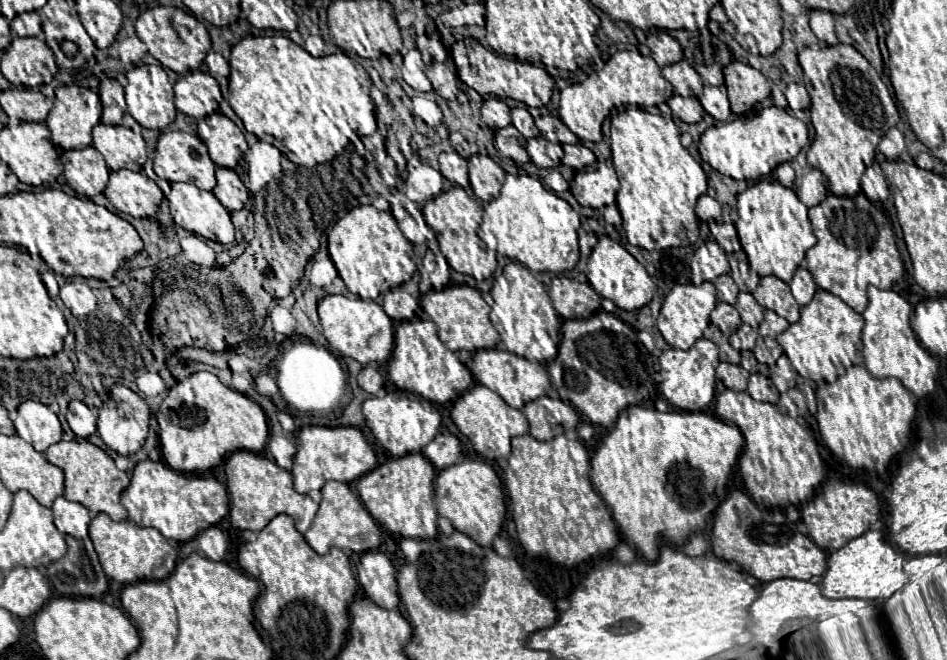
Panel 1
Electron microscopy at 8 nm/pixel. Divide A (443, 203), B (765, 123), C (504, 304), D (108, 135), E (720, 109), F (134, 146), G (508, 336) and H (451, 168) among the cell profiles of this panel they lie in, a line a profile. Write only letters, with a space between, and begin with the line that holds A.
A
B
C G
D F
E
H

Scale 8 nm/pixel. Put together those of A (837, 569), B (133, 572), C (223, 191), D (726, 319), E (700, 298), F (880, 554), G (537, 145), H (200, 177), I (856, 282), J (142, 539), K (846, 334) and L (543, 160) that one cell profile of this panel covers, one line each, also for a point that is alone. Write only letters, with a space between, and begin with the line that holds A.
A F
B J
C
D
E
G L
H
I
K

